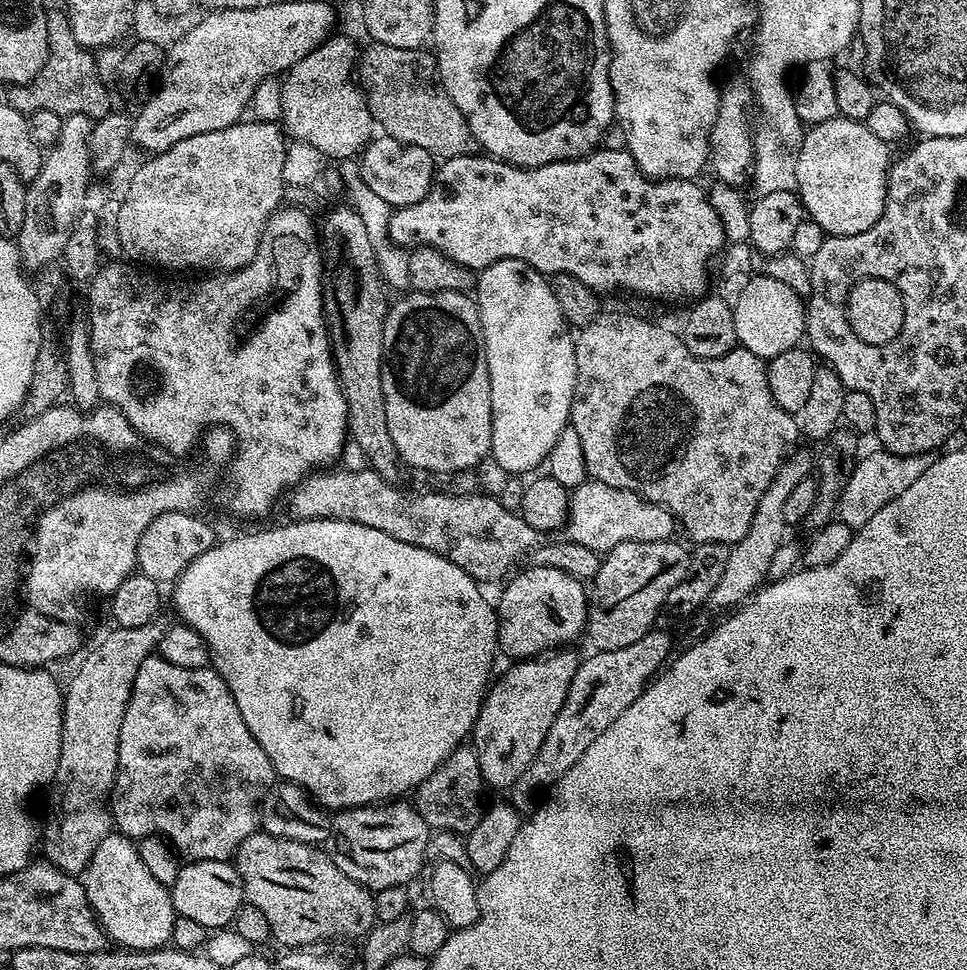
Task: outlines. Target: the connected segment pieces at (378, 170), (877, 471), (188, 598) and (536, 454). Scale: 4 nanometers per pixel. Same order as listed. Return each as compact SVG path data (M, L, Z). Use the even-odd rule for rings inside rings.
M380 134L368 141L364 151L358 157L362 182L384 199L392 209L414 206L414 202L422 202L436 177L437 161L422 146L410 146L406 142L398 142L398 138Z
M877 450L869 456L861 455L846 486L840 491L838 519L854 530L866 526L866 522L870 522L870 518L874 518L874 514L878 514L882 506L886 506L886 502L894 502L898 494L905 492L912 483L918 482L918 478L926 474L932 461L933 457L927 452L899 456L893 452Z
M296 520L284 524L281 528L268 528L265 532L252 532L249 536L236 536L233 540L221 539L212 545L206 554L194 558L190 566L181 576L174 581L172 592L172 604L176 607L176 612L183 623L189 624L192 629L204 639L204 645L208 647L208 659L211 667L215 668L221 678L226 682L226 686L234 694L234 702L238 702L238 710L242 710L242 719L246 721L246 726L250 726L250 734L258 738L258 746L266 750L266 754L272 763L272 771L281 781L289 784L299 784L307 790L325 809L343 810L346 808L365 808L368 804L379 804L391 801L393 798L400 798L404 791L415 790L420 787L420 783L434 770L440 763L449 756L455 748L461 747L471 737L472 728L476 724L476 719L480 713L480 705L484 702L484 697L490 687L488 675L492 672L492 659L498 656L498 616L488 605L486 597L480 593L481 585L462 566L450 562L444 556L434 554L422 546L410 546L410 542L398 542L390 538L390 534L382 534L382 530L374 530L370 526L362 526L353 520Z
M499 260L483 269L476 277L474 299L477 308L480 309L480 321L482 322L482 334L484 335L484 349L488 359L488 373L490 374L490 394L492 395L492 451L491 459L496 459L500 468L505 468L508 474L525 474L531 468L536 468L547 461L554 442L558 442L558 434L569 427L572 414L572 401L576 395L576 345L573 333L562 318L562 310L558 310L558 302L554 298L554 290L546 279L545 273L536 271L524 260Z

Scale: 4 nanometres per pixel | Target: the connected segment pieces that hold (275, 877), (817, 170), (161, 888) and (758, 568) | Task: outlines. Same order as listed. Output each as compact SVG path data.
M257 830L238 846L234 863L242 878L245 901L266 914L271 939L285 944L285 949L304 950L319 945L319 940L339 936L363 938L378 923L373 893L354 878L346 878L323 847Z
M835 118L811 125L798 155L796 188L807 219L818 222L830 236L853 236L870 230L884 212L888 152L889 145L874 138L867 123Z
M113 834L102 838L98 850L94 850L90 858L87 870L82 873L82 883L100 927L113 945L134 952L151 952L154 948L165 947L171 941L177 918L172 905L172 893L162 882L158 882L158 878L150 875L150 870L146 870L139 847L127 836Z
M793 451L781 464L778 474L774 474L766 494L762 494L762 498L754 510L750 530L746 530L744 537L729 547L726 570L722 570L722 578L718 578L718 586L714 586L714 590L710 594L707 602L709 609L728 608L724 610L732 610L743 605L769 579L770 562L780 545L786 540L782 506L786 502L786 498L790 498L790 490L794 490L794 486L798 486L798 482L802 482L802 478L809 476L814 468L813 457L809 453L807 456L806 453L800 451Z

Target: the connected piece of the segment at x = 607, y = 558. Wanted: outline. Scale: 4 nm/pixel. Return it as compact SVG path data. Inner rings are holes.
M675 539L622 542L622 546L614 546L601 559L598 574L590 584L586 625L586 640L588 636L595 651L622 650L622 646L631 646L653 631L666 594L686 578L690 552L676 543Z

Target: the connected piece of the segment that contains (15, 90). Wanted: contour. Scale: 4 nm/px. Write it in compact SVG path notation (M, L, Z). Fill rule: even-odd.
M58 10L47 11L48 56L42 70L30 83L9 87L6 102L14 110L25 114L52 110L63 117L81 113L93 120L100 119L107 116L112 108L105 79L97 68L96 56L74 36L67 13Z

